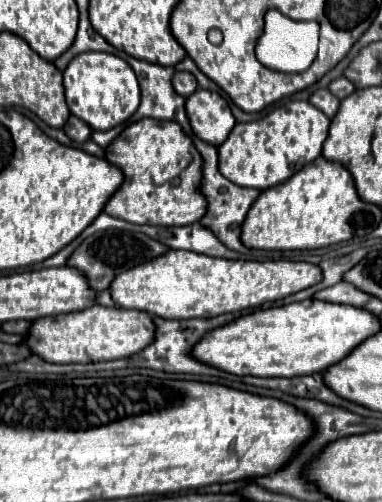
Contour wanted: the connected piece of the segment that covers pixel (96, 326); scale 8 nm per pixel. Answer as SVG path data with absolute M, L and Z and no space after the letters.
M93 305L65 317L45 317L31 325L27 343L35 355L49 363L93 363L131 357L153 339L153 317L145 311Z

